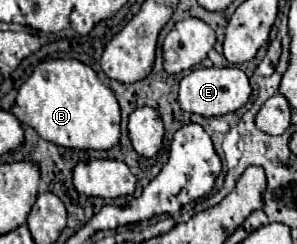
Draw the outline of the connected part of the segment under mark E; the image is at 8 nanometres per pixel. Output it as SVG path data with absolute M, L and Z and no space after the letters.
M201 67L193 69L179 83L179 105L183 111L199 113L205 117L233 113L247 103L251 95L251 85L247 75L237 67Z

